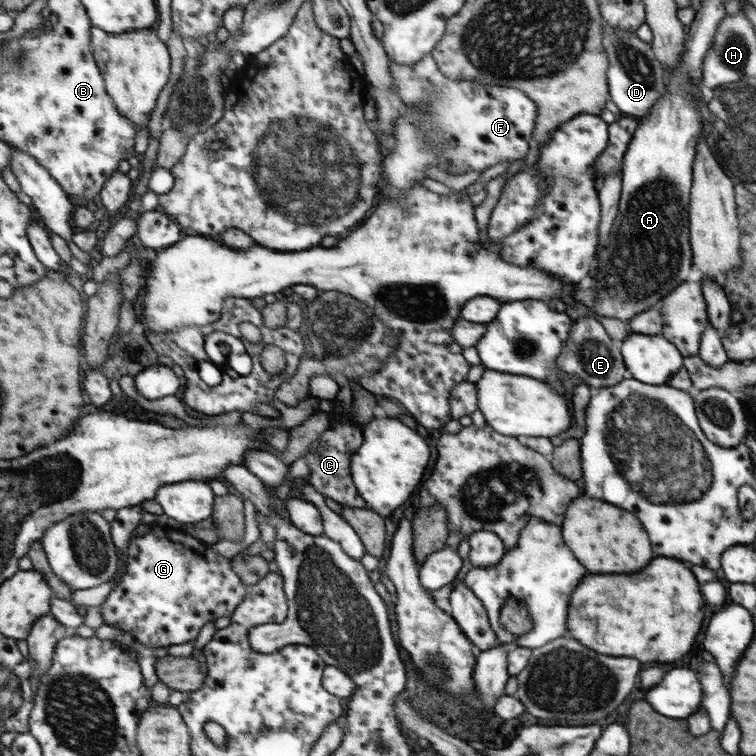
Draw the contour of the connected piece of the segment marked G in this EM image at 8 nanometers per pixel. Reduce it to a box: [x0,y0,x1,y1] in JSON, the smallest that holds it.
[102,526,248,652]

